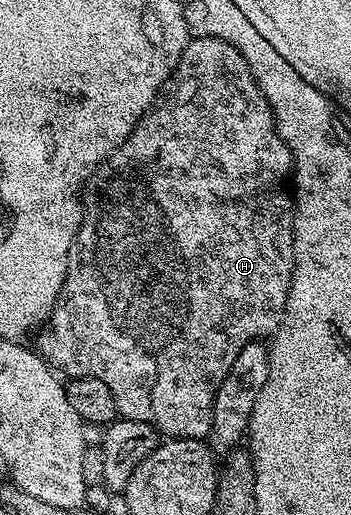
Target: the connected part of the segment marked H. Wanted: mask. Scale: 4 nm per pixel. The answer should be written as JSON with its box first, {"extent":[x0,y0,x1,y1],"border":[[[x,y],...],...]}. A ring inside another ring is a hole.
{"extent":[35,37,293,440],"border":[[[190,37],[187,48],[183,52],[183,56],[179,60],[175,72],[169,77],[169,81],[165,83],[165,89],[161,91],[157,101],[154,102],[147,113],[141,117],[139,124],[133,129],[131,136],[125,143],[123,143],[112,156],[106,158],[85,182],[81,195],[81,223],[77,229],[75,240],[71,244],[69,263],[67,264],[67,272],[65,273],[65,283],[61,285],[61,295],[57,297],[57,302],[49,314],[49,321],[40,327],[39,333],[36,335],[38,338],[35,346],[41,357],[49,363],[54,371],[60,372],[62,375],[67,374],[65,376],[68,376],[70,379],[95,377],[96,380],[101,380],[104,384],[107,384],[107,387],[111,390],[111,396],[114,397],[114,404],[117,405],[117,412],[120,417],[151,424],[157,429],[158,435],[164,436],[169,440],[174,438],[204,439],[211,428],[215,392],[219,392],[219,384],[223,384],[223,376],[227,376],[227,372],[231,372],[231,364],[235,364],[235,356],[239,356],[239,352],[243,352],[243,348],[248,342],[265,340],[270,336],[276,335],[278,328],[281,327],[281,319],[285,316],[287,300],[289,299],[289,289],[291,288],[291,280],[293,279],[292,172],[293,157],[289,151],[289,145],[279,136],[277,126],[273,122],[273,110],[269,106],[269,101],[263,96],[263,92],[257,83],[257,78],[251,72],[247,60],[243,60],[240,52],[238,52],[234,46],[227,44],[223,40],[219,40],[218,38]]]}

